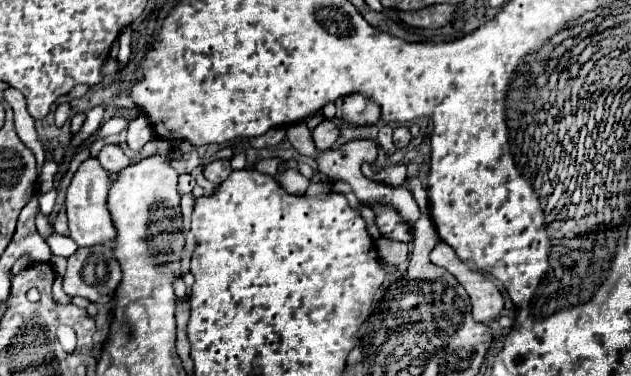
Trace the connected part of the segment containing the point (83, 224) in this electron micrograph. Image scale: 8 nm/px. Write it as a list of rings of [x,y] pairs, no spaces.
[[[89,156],[87,160],[81,162],[77,172],[71,178],[71,184],[67,186],[67,196],[65,196],[65,208],[67,208],[67,218],[69,218],[69,232],[71,238],[77,242],[77,246],[95,246],[101,242],[109,242],[115,238],[113,222],[107,210],[107,192],[109,192],[109,174],[101,168],[99,160]]]

